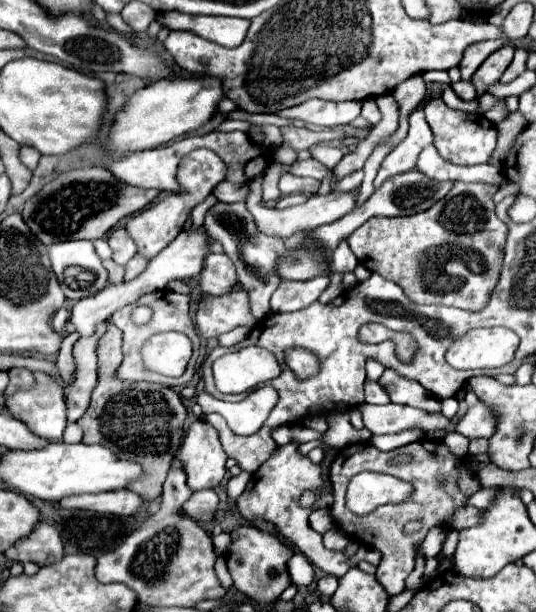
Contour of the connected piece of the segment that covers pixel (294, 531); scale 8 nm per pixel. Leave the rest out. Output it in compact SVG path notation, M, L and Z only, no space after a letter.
M289 442L285 446L279 446L275 450L275 454L271 454L271 458L267 458L267 462L255 472L255 478L251 476L247 490L237 498L237 508L241 512L241 516L245 520L253 520L253 518L263 518L267 522L273 522L277 526L277 532L287 538L297 550L301 550L317 568L321 568L323 572L341 578L349 568L357 566L360 561L366 560L373 565L378 565L382 554L375 548L367 548L361 546L353 556L346 557L342 551L331 552L323 546L321 542L321 534L317 534L307 518L313 510L317 508L329 508L333 496L331 494L323 494L319 504L315 508L303 508L299 506L299 498L305 490L321 490L325 484L321 480L321 468L319 464L313 464L307 456L299 454L297 450L297 442Z

